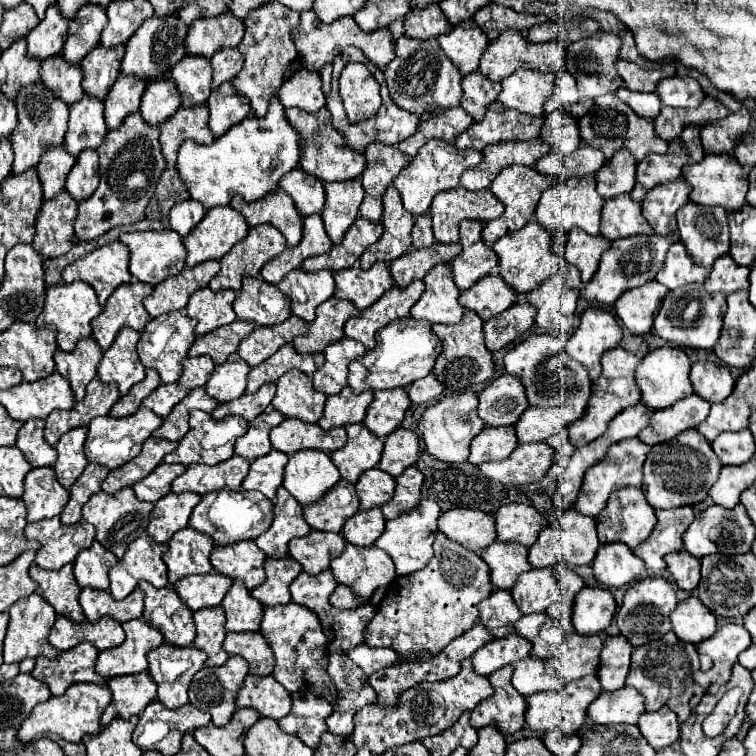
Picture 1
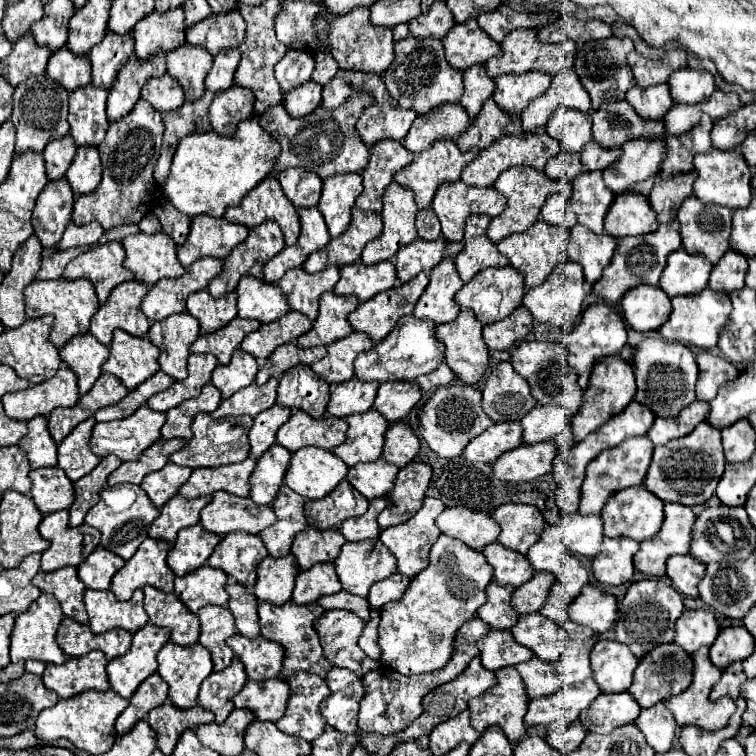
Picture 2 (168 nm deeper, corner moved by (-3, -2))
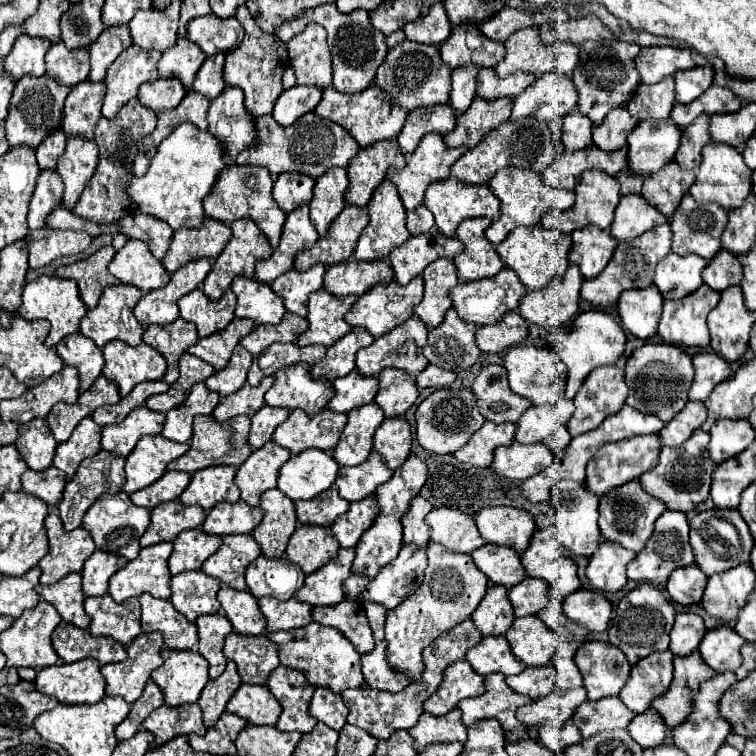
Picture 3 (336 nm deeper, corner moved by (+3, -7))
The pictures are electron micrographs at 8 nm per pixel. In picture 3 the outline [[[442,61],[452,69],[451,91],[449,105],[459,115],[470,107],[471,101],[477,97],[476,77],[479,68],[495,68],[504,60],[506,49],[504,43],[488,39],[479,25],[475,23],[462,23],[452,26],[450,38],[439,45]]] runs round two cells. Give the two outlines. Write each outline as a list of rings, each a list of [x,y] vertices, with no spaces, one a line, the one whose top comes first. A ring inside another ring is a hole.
[[[475,23],[452,26],[450,38],[439,50],[442,61],[452,70],[466,64],[495,68],[506,54],[504,43],[488,39]]]
[[[474,64],[461,65],[452,70],[449,105],[458,115],[466,111],[474,97],[477,97],[476,77],[478,73],[479,68]]]

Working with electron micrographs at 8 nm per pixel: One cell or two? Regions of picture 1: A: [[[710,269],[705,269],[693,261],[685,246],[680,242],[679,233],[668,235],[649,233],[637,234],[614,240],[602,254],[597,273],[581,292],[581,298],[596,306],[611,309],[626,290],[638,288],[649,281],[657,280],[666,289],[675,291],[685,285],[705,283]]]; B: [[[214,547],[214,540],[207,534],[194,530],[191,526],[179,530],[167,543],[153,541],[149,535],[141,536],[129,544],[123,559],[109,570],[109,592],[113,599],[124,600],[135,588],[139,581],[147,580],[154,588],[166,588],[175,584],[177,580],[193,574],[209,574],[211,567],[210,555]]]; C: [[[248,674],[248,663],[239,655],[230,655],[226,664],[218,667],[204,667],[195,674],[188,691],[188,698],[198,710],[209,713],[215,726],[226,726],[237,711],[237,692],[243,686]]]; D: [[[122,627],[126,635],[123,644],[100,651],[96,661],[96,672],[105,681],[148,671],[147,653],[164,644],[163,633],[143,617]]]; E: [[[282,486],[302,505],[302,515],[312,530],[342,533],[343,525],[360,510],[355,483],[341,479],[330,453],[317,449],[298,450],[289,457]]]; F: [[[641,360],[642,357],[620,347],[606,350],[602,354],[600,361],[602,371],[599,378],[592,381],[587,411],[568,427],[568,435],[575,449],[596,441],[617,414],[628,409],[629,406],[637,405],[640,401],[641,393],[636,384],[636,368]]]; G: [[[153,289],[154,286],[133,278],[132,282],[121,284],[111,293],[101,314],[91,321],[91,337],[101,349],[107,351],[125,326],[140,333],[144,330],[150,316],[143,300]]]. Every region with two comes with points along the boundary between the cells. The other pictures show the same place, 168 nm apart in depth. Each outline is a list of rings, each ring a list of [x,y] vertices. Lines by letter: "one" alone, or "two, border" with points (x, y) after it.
A: two, border (679, 242), (676, 241), (668, 248), (664, 261), (654, 278)
B: two, border (167, 543), (167, 548), (161, 557), (166, 566), (167, 578), (170, 584)
C: one
D: one
E: two, border (340, 479), (315, 502), (302, 505)
F: one
G: one

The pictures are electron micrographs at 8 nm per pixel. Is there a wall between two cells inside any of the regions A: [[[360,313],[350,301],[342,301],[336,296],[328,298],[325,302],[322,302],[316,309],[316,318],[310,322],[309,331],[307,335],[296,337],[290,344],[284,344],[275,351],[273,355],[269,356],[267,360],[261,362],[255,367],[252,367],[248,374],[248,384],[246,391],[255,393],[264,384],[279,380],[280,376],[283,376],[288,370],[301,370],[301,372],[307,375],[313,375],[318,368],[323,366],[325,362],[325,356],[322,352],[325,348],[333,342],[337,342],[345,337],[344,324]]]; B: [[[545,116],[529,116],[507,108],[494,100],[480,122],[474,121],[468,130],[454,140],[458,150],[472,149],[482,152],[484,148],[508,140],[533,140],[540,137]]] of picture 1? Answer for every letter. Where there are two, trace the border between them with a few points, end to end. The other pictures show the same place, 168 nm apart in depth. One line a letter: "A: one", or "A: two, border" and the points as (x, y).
A: two, border (292, 343), (300, 353), (321, 352)
B: one

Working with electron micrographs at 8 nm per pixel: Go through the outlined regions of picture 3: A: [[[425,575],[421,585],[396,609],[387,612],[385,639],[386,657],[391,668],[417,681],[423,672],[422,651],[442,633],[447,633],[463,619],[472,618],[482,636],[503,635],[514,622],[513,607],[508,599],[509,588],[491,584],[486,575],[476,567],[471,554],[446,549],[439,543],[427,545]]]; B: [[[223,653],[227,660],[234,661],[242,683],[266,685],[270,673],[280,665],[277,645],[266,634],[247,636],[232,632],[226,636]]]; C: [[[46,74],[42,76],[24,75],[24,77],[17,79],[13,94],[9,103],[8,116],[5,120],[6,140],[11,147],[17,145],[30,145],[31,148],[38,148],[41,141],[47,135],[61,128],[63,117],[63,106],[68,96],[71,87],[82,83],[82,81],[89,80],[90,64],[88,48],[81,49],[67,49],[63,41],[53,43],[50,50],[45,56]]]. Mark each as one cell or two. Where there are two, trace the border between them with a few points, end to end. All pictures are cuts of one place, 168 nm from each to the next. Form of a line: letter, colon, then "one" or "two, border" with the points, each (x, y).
A: two, border (490, 583), (485, 588), (482, 598), (471, 613), (471, 617)
B: one
C: two, border (46, 74), (58, 82), (69, 88)

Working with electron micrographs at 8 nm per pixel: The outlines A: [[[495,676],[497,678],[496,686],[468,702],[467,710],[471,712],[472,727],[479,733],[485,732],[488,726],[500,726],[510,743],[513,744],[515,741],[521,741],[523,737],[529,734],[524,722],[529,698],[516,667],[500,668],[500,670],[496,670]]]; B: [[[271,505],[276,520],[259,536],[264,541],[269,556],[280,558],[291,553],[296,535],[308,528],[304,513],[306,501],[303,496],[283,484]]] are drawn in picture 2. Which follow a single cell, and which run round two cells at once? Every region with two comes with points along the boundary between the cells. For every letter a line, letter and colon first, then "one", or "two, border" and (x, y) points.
A: one
B: one

